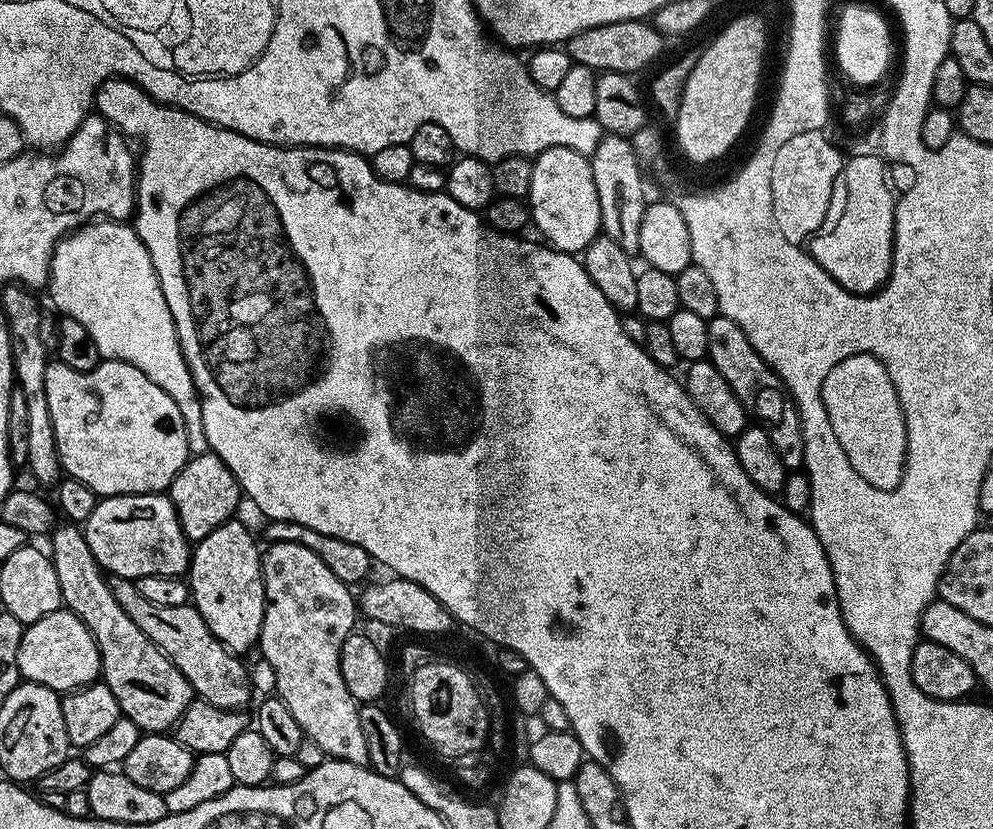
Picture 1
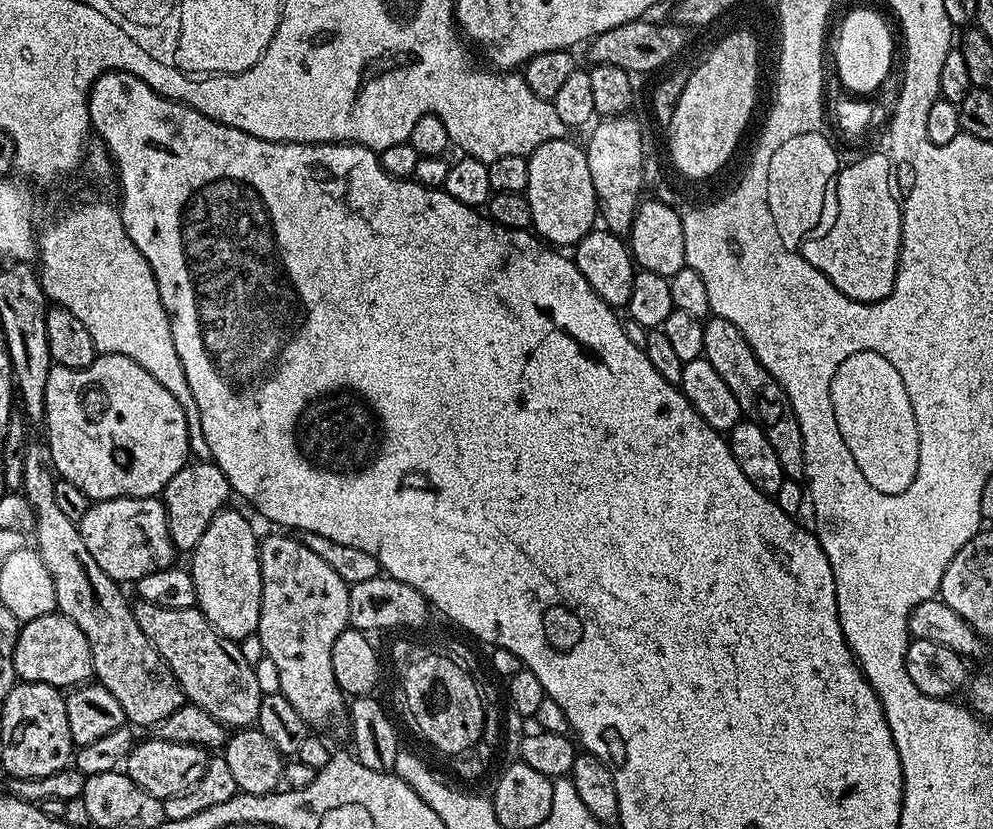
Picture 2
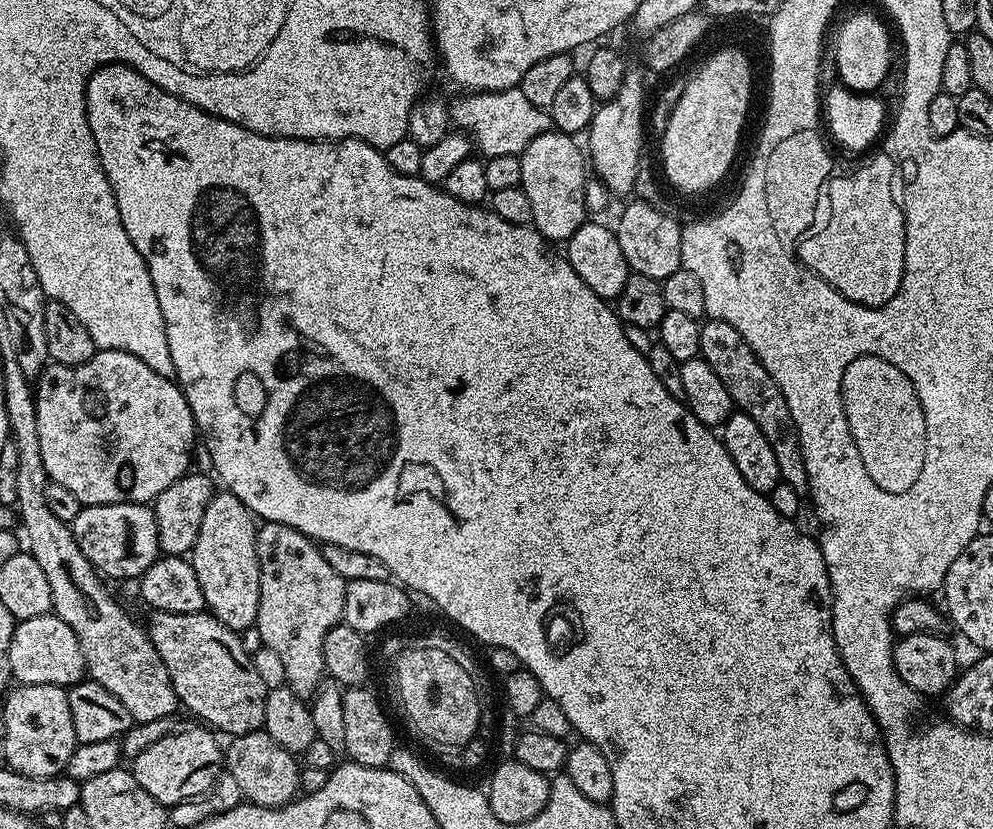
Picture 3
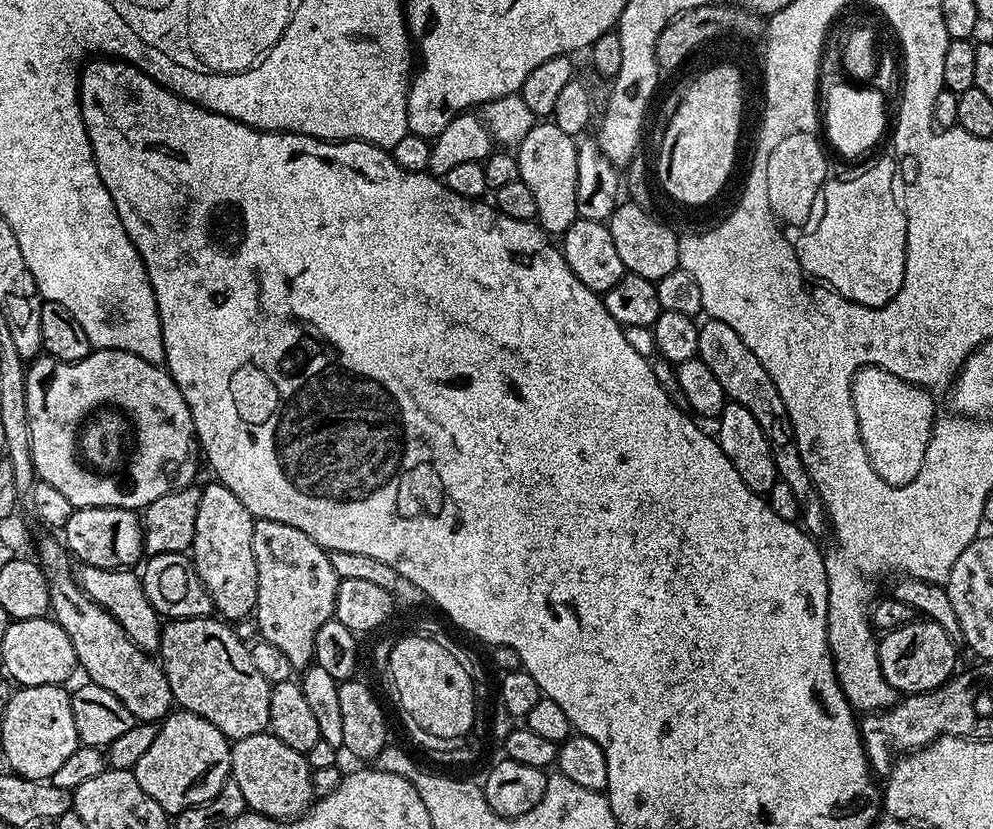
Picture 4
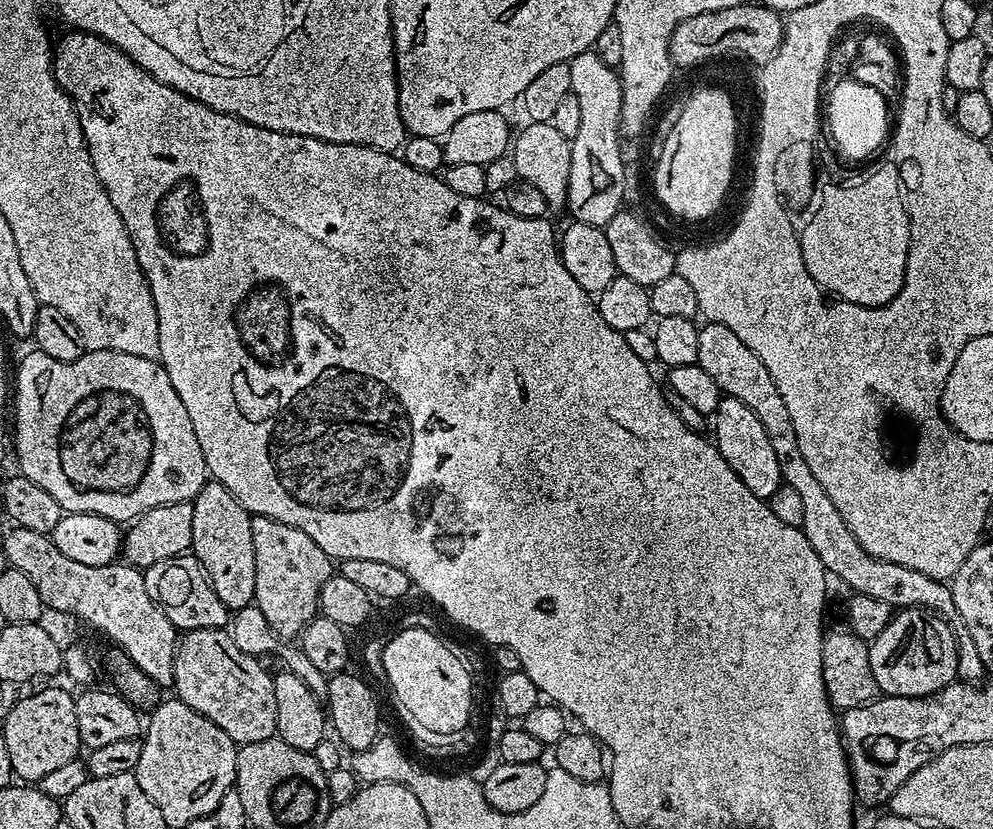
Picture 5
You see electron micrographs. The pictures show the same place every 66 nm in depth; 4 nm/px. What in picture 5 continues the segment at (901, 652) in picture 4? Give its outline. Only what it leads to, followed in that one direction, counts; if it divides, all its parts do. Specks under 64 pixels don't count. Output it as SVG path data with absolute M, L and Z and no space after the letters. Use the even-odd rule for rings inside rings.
M922 608L899 609L886 630L868 644L868 657L877 689L885 696L929 696L957 679L958 654L954 634L950 634L950 626L942 622L940 616Z

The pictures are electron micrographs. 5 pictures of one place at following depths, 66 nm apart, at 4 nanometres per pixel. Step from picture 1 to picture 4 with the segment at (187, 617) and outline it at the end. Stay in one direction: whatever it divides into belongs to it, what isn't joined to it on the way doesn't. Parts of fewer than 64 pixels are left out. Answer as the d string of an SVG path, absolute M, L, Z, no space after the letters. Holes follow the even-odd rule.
M215 615L168 620L160 629L158 656L162 661L166 682L170 682L173 701L183 711L198 714L206 718L206 722L214 722L214 726L218 726L218 730L222 730L229 741L235 742L268 728L272 684L264 677L263 670L256 665L255 658L248 653L247 646L232 628L235 627L231 623Z

